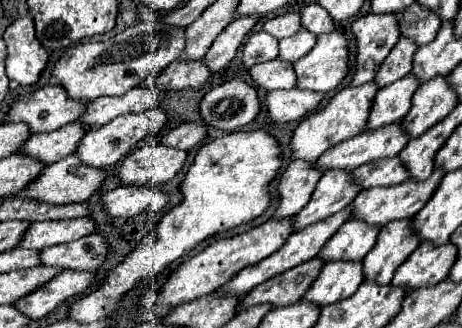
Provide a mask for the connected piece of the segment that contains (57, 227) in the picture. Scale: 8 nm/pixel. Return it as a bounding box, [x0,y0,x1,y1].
[18,217,94,249]

